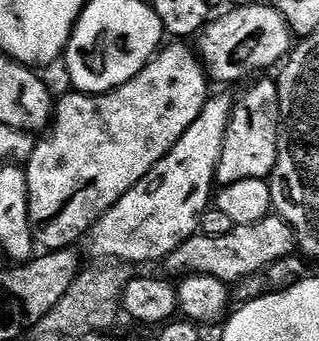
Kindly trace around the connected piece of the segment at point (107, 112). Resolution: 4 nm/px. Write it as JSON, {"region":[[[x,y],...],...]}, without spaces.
{"region":[[[171,43],[171,46],[169,45],[160,48],[159,52],[148,61],[147,66],[140,73],[133,79],[129,79],[129,83],[125,83],[121,87],[110,89],[107,93],[70,91],[71,93],[65,94],[60,101],[58,98],[57,104],[53,109],[53,120],[46,130],[45,136],[36,140],[33,155],[25,162],[27,182],[29,183],[29,223],[31,224],[31,233],[35,237],[36,246],[42,247],[47,251],[52,249],[70,249],[76,244],[75,240],[78,237],[86,238],[102,216],[109,212],[130,188],[136,187],[137,183],[140,183],[141,179],[145,178],[145,175],[153,170],[153,167],[157,166],[157,163],[160,163],[161,159],[165,159],[169,155],[174,145],[192,126],[193,121],[201,115],[202,108],[205,107],[209,98],[207,70],[203,68],[203,62],[198,52],[192,46],[191,49],[187,46],[190,44]]]}

